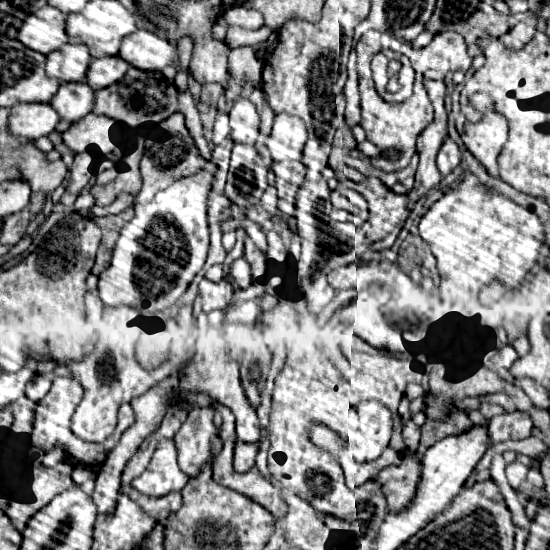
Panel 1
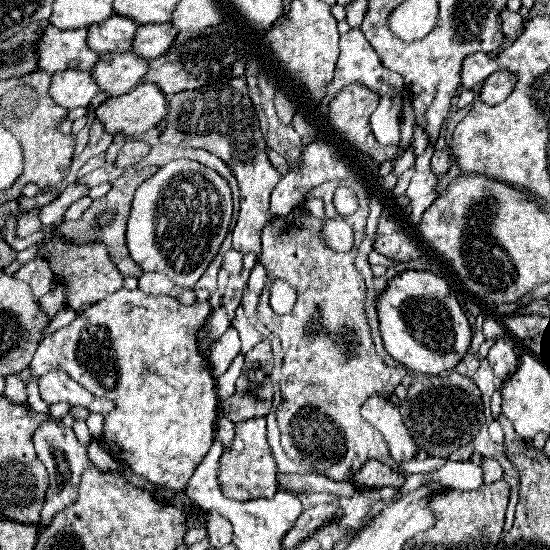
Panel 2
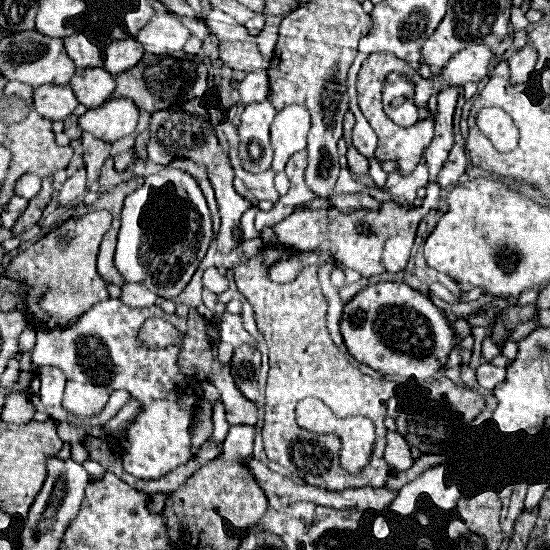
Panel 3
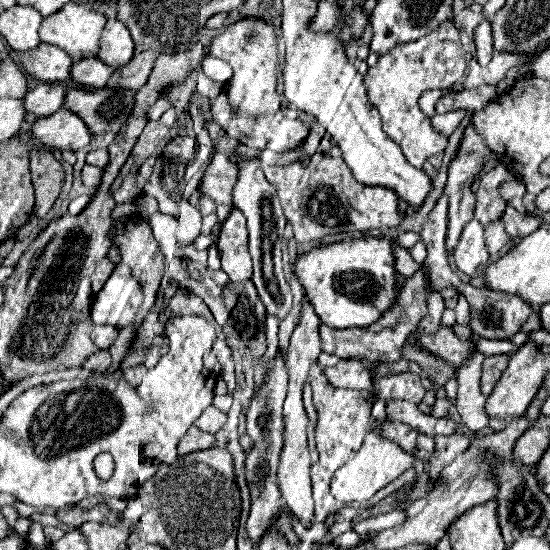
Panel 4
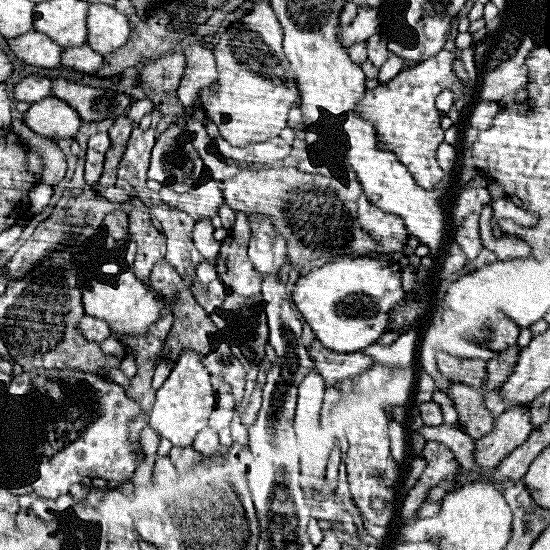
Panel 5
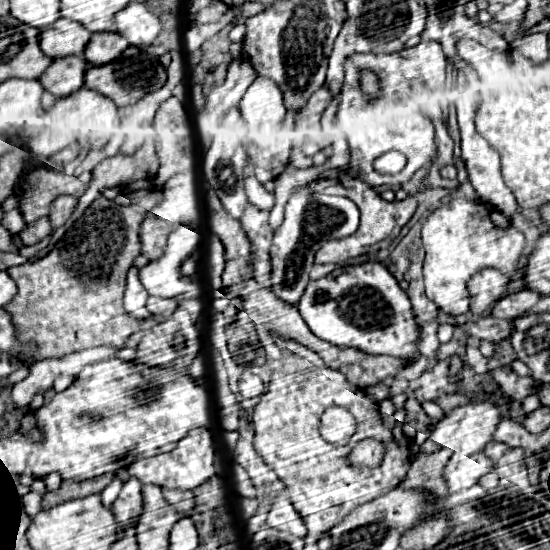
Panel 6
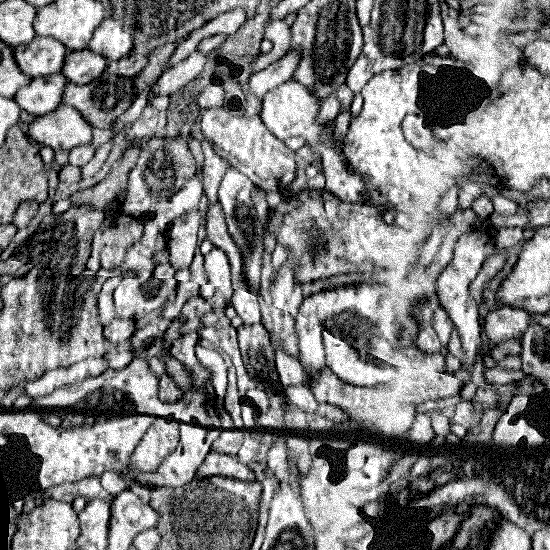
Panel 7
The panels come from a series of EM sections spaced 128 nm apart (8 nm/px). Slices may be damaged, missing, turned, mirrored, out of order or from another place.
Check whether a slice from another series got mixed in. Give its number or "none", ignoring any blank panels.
none

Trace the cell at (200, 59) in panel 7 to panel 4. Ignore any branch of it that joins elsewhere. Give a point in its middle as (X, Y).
(163, 104)

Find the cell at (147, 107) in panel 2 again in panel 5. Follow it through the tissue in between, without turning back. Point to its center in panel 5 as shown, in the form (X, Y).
(54, 120)

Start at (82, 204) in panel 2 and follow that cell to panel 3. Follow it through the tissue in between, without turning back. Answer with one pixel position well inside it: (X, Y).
(108, 177)

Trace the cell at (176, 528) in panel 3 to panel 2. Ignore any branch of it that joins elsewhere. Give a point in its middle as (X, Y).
(249, 471)

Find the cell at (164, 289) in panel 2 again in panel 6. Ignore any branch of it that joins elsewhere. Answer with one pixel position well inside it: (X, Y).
(162, 308)

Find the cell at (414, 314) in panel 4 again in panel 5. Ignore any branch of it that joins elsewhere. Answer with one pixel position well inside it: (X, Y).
(336, 367)

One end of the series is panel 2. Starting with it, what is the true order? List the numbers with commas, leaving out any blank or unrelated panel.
2, 3, 1, 6, 7, 4, 5

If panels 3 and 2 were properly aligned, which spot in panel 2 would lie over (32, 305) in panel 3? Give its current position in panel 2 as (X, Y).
(38, 300)

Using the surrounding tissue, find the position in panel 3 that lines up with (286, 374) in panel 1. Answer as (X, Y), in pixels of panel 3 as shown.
(277, 358)

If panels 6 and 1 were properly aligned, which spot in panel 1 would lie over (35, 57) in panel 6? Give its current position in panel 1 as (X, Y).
(32, 80)

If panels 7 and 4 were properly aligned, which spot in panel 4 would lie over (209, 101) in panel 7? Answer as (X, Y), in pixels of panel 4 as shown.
(226, 74)

